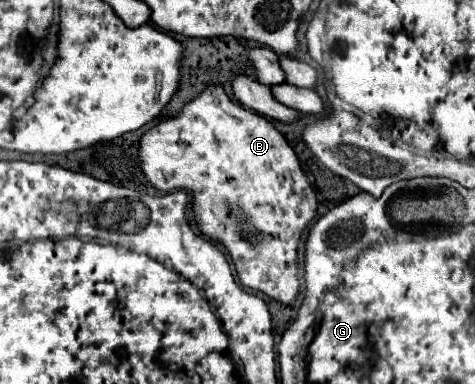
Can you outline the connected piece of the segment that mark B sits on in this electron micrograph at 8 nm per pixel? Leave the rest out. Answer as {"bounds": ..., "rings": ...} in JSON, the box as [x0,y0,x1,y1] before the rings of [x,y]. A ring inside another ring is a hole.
{"bounds":[140,86,316,304],"rings":[[[208,86],[198,98],[170,120],[150,128],[140,140],[140,160],[146,178],[158,190],[184,190],[192,194],[192,212],[208,238],[224,244],[244,286],[290,304],[300,288],[296,248],[306,224],[316,216],[316,192],[286,138],[260,114],[232,102],[220,86]]]}

